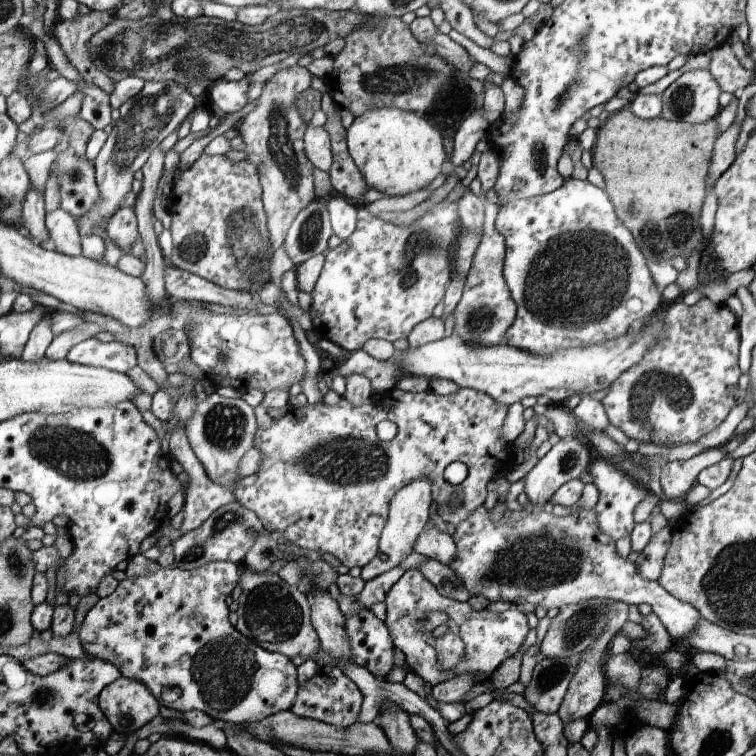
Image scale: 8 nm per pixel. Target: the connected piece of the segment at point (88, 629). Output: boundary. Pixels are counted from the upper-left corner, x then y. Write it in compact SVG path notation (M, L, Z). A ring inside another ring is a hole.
M212 561L196 570L160 567L160 570L119 582L109 596L100 597L86 614L79 631L83 650L94 658L113 663L122 676L144 683L166 708L181 714L198 709L214 720L249 726L272 714L292 708L298 679L292 659L258 646L228 622L226 598L240 580L236 563Z

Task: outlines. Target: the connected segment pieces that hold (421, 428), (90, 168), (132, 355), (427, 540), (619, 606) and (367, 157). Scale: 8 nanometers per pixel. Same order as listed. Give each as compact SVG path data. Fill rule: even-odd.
M461 387L458 392L450 395L440 395L432 390L426 390L424 392L409 392L402 394L404 399L400 398L398 394L402 394L397 388L393 389L392 393L383 398L381 404L372 404L369 400L362 406L352 406L351 402L341 400L338 405L326 405L323 402L318 404L307 403L302 408L291 408L287 410L286 414L278 420L273 420L267 427L257 427L256 438L254 438L254 448L262 452L262 464L258 468L256 473L256 482L250 486L239 486L236 490L233 490L235 500L242 506L248 508L258 516L258 520L262 522L263 528L272 533L275 530L281 532L283 536L288 539L292 544L300 549L310 549L320 554L324 552L330 552L332 556L336 556L342 564L342 570L347 571L353 566L362 568L366 566L378 553L379 553L379 538L383 534L383 529L386 528L387 521L390 519L390 506L391 501L395 498L396 493L404 486L408 486L412 481L417 478L427 477L428 482L432 482L432 486L436 486L436 490L432 490L432 494L436 494L437 514L443 519L446 524L452 524L455 528L458 528L464 520L468 520L475 513L476 509L480 508L480 504L484 504L486 500L486 484L488 480L494 476L496 468L508 468L512 462L514 462L514 456L510 452L510 448L506 444L500 442L500 436L498 436L498 430L506 418L506 406L496 402L491 395L486 394L485 391L474 390L468 387ZM382 420L391 420L397 426L398 432L391 441L381 441L376 435L376 425ZM452 462L462 462L467 467L467 476L461 484L458 484L456 488L452 488L452 484L448 483L444 479L444 470L448 464ZM458 489L462 491L462 504L458 508L452 508L450 506L450 496L454 494Z
M71 149L60 152L50 167L50 176L56 176L60 182L60 208L73 217L86 214L94 209L102 197L95 174L95 162L88 158L80 158Z
M92 337L76 344L67 354L67 359L84 366L110 368L126 374L139 361L135 346L124 344L122 340L102 342Z
M436 527L424 532L415 549L418 554L445 565L457 560L457 548L454 539L450 534L440 532Z
M622 602L608 603L607 614L608 622L604 626L604 632L590 644L579 656L579 661L576 666L576 674L572 676L568 690L565 694L564 700L558 709L558 717L563 721L563 724L570 724L574 720L580 718L587 718L598 708L598 705L604 704L605 692L608 686L607 679L605 678L605 663L610 657L610 644L612 639L620 632L620 628L628 621L628 605Z
M394 107L368 110L347 129L347 148L368 186L391 196L407 195L429 185L442 170L442 136L415 112Z

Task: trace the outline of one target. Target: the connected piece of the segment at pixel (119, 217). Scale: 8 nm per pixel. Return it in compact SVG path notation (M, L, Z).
M120 207L120 210L110 218L106 226L105 237L122 250L123 253L130 252L130 249L138 240L138 230L136 230L136 216L134 209Z

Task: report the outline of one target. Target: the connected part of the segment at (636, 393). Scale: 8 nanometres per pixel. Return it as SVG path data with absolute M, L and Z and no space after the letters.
M705 297L692 306L673 301L666 310L662 329L664 334L648 348L644 358L611 384L601 404L609 423L620 428L632 442L665 447L696 443L715 430L736 405L730 396L730 388L734 388L740 380L739 321L725 303L716 304Z

